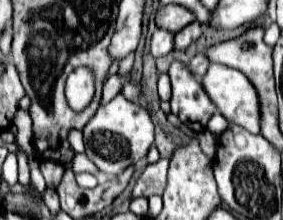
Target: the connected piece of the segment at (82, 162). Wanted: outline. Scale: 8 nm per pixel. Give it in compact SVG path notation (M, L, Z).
M75 153L75 157L71 159L71 169L73 169L73 173L83 173L83 171L89 171L93 175L97 173L97 169L93 167L93 163L89 163L85 153Z

